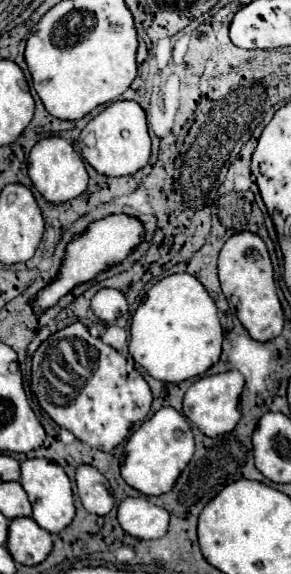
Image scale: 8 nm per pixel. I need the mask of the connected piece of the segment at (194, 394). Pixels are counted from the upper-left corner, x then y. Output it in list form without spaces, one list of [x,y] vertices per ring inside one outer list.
[[[226,371],[218,375],[200,377],[184,395],[184,415],[208,437],[218,437],[230,433],[240,421],[240,393],[244,389],[244,377],[240,371]]]

